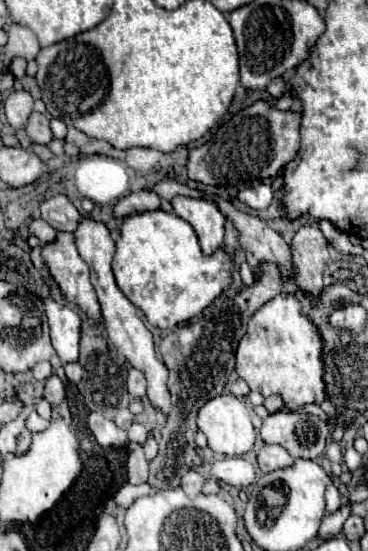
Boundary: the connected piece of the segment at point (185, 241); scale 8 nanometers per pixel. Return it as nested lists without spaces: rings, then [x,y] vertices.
[[[163,210],[131,214],[121,224],[113,274],[121,292],[157,328],[173,328],[201,314],[229,284],[231,260],[219,248],[213,256],[203,256],[195,230],[175,214]]]

